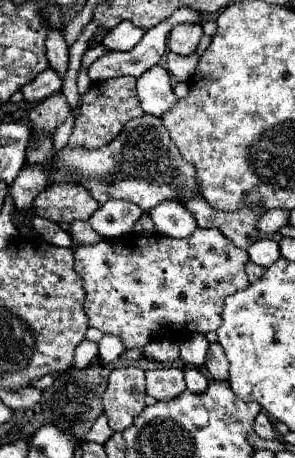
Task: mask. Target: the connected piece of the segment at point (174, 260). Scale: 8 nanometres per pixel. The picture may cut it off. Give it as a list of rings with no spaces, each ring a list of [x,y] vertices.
[[[196,228],[188,238],[182,240],[160,234],[128,234],[114,240],[102,240],[94,246],[74,248],[74,270],[84,280],[84,310],[90,326],[102,330],[104,334],[120,336],[126,348],[144,348],[154,338],[174,338],[174,334],[166,332],[166,328],[174,328],[174,332],[200,334],[216,330],[220,326],[220,314],[224,310],[226,296],[248,286],[248,278],[244,272],[246,262],[248,252],[236,248],[216,228]]]

